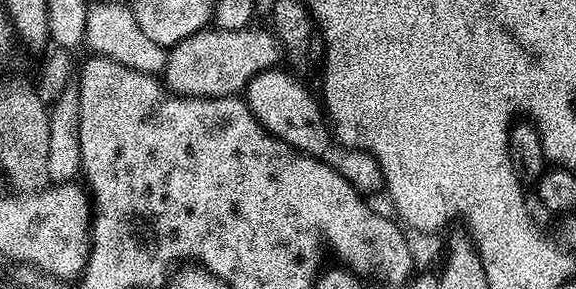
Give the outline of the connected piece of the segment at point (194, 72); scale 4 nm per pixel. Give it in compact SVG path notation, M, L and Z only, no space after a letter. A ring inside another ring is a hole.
M258 26L242 28L239 31L221 31L206 28L168 49L164 59L163 81L176 96L187 97L227 97L242 93L250 80L257 74L272 69L282 59L282 45L273 32L261 30Z

